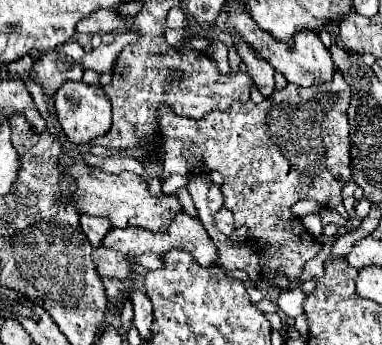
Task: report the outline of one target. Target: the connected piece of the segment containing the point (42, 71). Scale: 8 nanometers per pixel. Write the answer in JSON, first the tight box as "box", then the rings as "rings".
{"box":[31,50,83,96],"rings":[[[49,50],[39,60],[33,62],[31,78],[45,90],[45,94],[53,96],[63,82],[67,80],[79,82],[83,78],[83,68],[65,54]]]}

